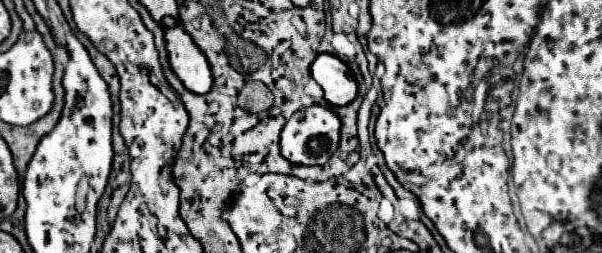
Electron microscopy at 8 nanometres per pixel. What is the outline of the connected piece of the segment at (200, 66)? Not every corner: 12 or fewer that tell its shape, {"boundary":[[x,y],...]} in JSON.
{"boundary":[[182,26],[166,29],[170,67],[196,95],[212,87],[210,65]]}

